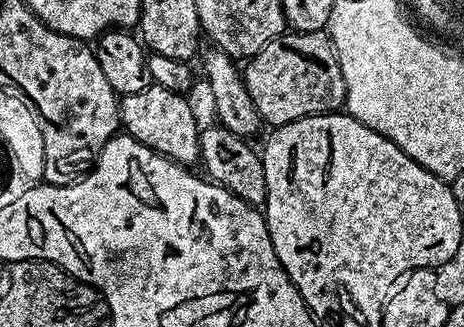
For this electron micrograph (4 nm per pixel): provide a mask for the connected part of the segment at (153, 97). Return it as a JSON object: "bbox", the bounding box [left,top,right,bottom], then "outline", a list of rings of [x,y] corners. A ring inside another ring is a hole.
{"bbox":[119,85,201,165],"outline":[[[154,85],[143,89],[143,93],[120,96],[119,106],[124,134],[147,145],[152,151],[166,155],[168,159],[174,159],[176,163],[193,165],[200,160],[201,131],[196,127],[191,105],[184,94],[181,96],[179,92],[172,91],[169,87]]]}

